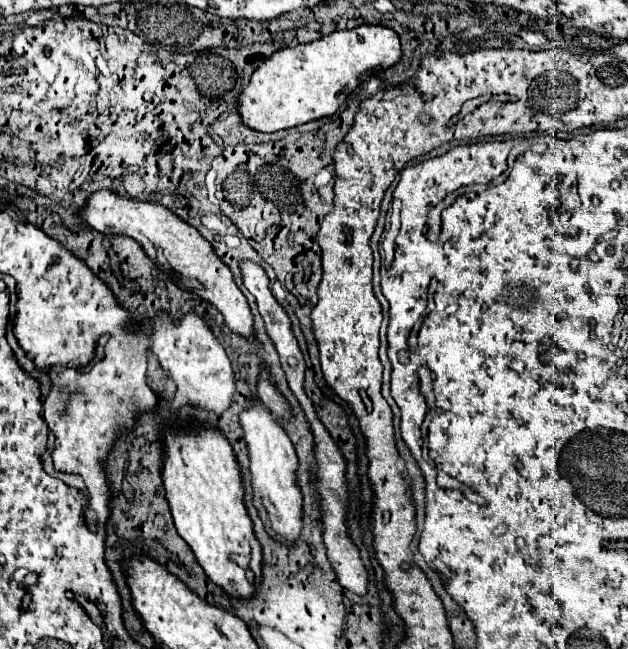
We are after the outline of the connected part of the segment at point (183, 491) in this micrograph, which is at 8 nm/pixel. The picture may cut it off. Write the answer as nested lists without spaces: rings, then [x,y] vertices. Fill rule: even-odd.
[[[216,429],[178,433],[176,437],[164,437],[164,443],[164,487],[178,535],[190,545],[212,583],[222,587],[230,597],[250,599],[250,593],[262,581],[262,545],[254,535],[254,525],[244,503],[244,483],[236,453]],[[232,555],[250,559],[250,567],[256,573],[254,585],[248,581],[246,569]]]

